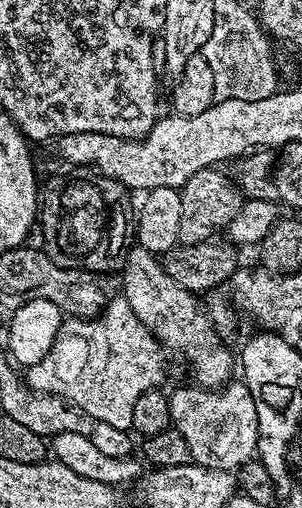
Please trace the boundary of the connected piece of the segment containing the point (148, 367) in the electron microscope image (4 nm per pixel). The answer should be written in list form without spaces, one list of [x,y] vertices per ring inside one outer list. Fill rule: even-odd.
[[[115,295],[107,302],[107,306],[95,317],[73,317],[68,316],[63,325],[59,328],[57,339],[53,341],[53,347],[49,347],[49,355],[41,359],[41,363],[33,363],[26,366],[25,380],[27,386],[38,393],[59,393],[59,385],[67,385],[66,396],[75,399],[80,395],[79,389],[87,385],[91,393],[95,393],[95,405],[88,404],[86,411],[91,416],[92,422],[110,423],[113,427],[121,426],[123,429],[131,429],[131,416],[133,415],[133,403],[141,395],[145,395],[148,389],[158,389],[163,381],[163,357],[164,350],[161,348],[154,335],[149,332],[133,315],[133,311],[127,298],[122,295]]]

